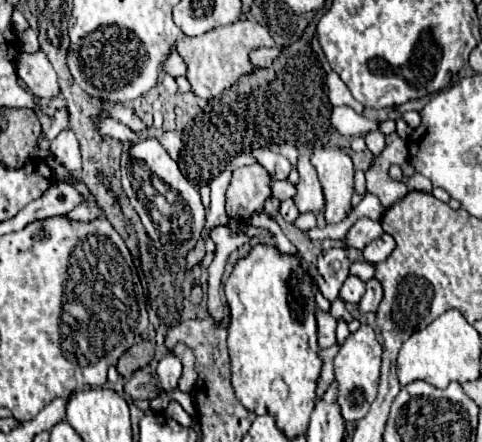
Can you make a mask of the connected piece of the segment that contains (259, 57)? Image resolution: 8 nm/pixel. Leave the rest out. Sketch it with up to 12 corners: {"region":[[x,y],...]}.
{"region":[[258,48],[250,60],[258,68],[268,68],[278,58],[280,48]]}

